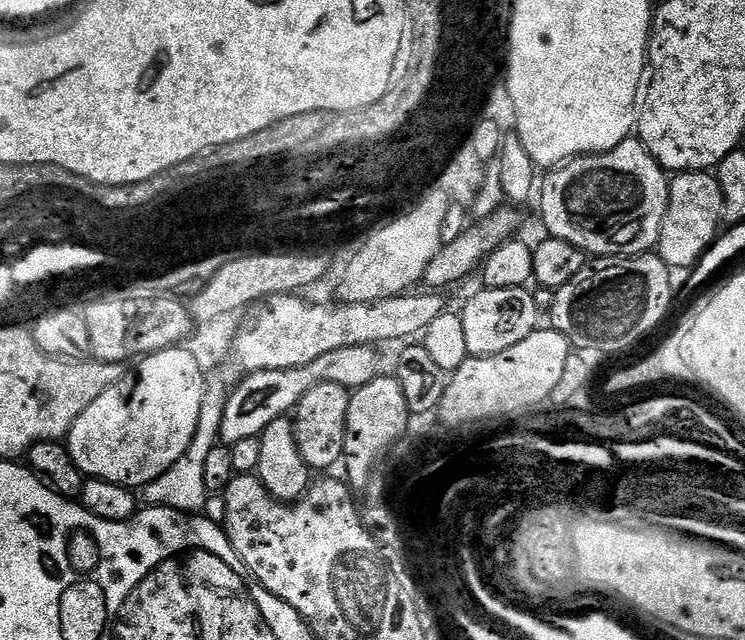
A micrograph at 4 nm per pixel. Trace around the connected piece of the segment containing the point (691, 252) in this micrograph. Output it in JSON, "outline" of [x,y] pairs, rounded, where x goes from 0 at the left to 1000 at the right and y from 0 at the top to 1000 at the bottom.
{"outline":[[[954,267],[906,270],[897,289],[897,320],[886,361],[883,397],[897,411],[898,420],[928,420],[961,373],[970,342],[969,297]]]}

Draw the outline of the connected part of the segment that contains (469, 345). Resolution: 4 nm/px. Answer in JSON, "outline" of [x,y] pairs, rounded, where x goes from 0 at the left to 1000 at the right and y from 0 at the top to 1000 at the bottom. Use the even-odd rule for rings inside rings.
{"outline":[[[707,448],[650,450],[640,463],[634,463],[624,472],[616,492],[626,520],[626,547],[630,558],[674,553],[674,547],[695,541],[695,534],[705,531],[722,511],[718,466]]]}

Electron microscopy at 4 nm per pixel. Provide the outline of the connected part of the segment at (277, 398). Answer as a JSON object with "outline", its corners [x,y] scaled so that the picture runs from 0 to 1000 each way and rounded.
{"outline":[[[498,538],[464,541],[459,547],[443,547],[432,553],[432,559],[421,559],[421,566],[411,566],[411,572],[395,572],[384,578],[346,578],[332,583],[317,608],[311,606],[302,628],[302,645],[298,647],[294,686],[310,697],[325,691],[325,684],[341,684],[362,666],[362,659],[380,656],[397,639],[405,622],[424,600],[448,600],[468,609],[491,603],[511,580],[510,556]]]}

